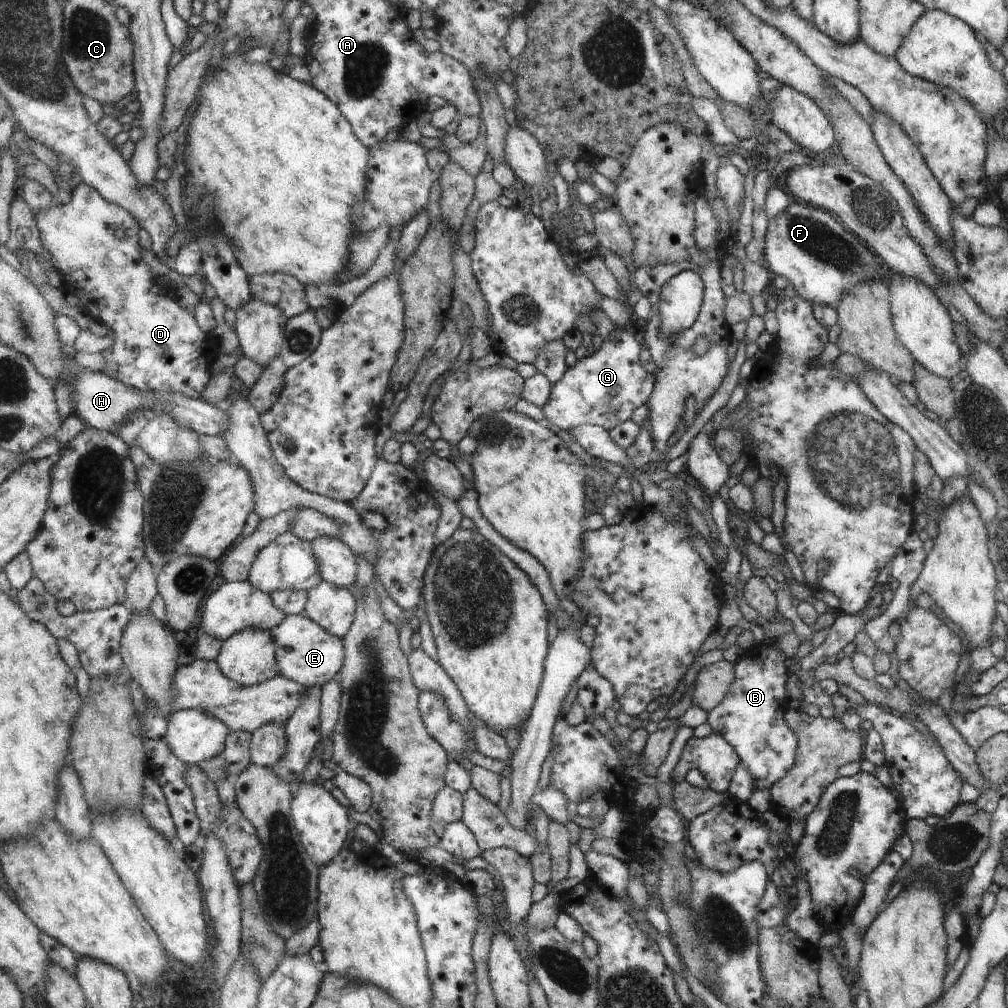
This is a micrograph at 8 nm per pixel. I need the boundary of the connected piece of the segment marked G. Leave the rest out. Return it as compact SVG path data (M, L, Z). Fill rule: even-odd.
M617 328L618 334L612 341L605 341L591 356L587 356L568 368L567 373L553 386L553 393L550 404L543 409L546 418L554 426L563 431L569 430L571 426L589 424L603 427L610 432L619 424L633 418L633 412L639 406L648 406L651 400L654 387L656 386L655 374L647 372L641 366L641 343L629 330Z

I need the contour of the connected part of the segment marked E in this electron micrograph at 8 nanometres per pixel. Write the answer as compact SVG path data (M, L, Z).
M305 614L286 615L283 623L270 632L276 645L276 660L280 675L305 688L323 687L338 678L346 658L344 642L329 635L327 630L310 620Z

